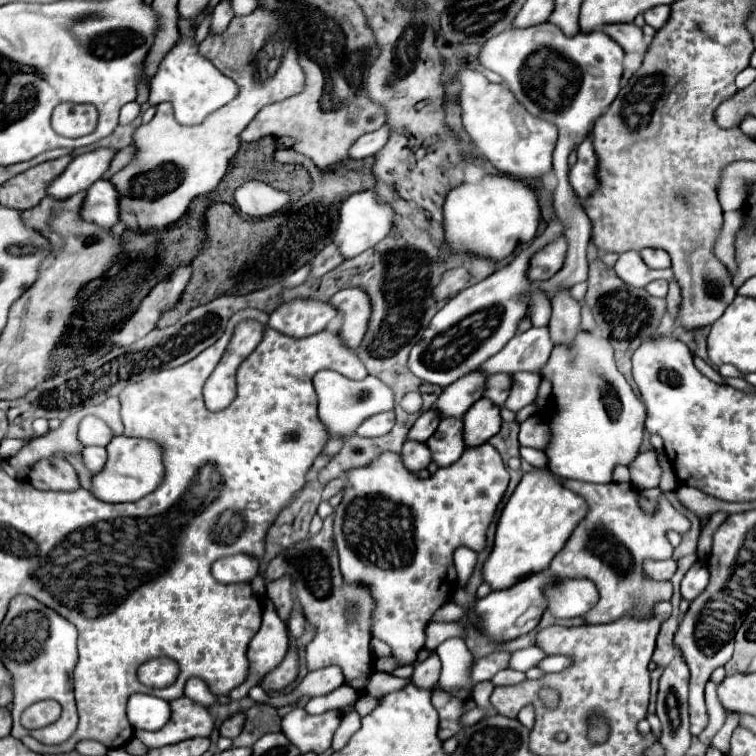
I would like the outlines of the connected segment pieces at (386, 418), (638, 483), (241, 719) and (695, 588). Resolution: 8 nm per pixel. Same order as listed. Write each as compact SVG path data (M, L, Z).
M389 410L389 412L381 412L381 414L375 414L371 418L367 418L359 428L357 428L357 434L359 436L365 436L365 438L375 438L375 436L383 436L387 434L395 424L395 412Z
M641 452L637 460L631 464L631 484L635 488L655 488L659 486L661 466L657 462L657 452Z
M239 712L239 714L231 716L231 718L227 718L225 720L225 736L227 738L239 736L241 730L243 730L243 724L245 724L245 712Z
M703 560L695 562L693 568L685 574L683 582L681 582L681 596L685 600L695 600L705 588L707 588L707 582L709 582L709 570L707 570L707 564Z

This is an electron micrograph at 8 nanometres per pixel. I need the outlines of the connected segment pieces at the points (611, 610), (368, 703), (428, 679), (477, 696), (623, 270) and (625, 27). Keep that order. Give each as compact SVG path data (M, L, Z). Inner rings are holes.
M565 480L563 484L587 500L589 512L579 522L565 548L551 560L549 570L563 578L587 578L597 586L601 600L585 614L589 624L615 622L625 614L649 616L655 602L671 598L671 584L647 580L641 564L645 558L671 558L673 546L667 540L667 532L675 530L685 534L691 526L689 520L679 514L665 496L661 496L659 510L653 516L645 514L637 504L639 492L631 484L587 484L577 480Z
M369 694L359 696L359 700L357 700L357 704L355 704L355 708L357 708L357 712L359 712L361 718L367 716L369 712L373 712L377 706L379 706L379 698L373 698L373 696L369 696Z
M431 654L425 662L415 664L415 672L411 676L411 682L417 684L417 688L433 690L433 686L439 680L439 672L441 672L441 660L437 654Z
M479 682L479 684L475 684L475 688L473 688L473 700L475 700L481 708L489 708L489 706L491 706L489 696L491 696L493 688L495 688L495 686L493 686L491 682Z
M623 252L615 264L615 272L617 276L635 286L635 288L645 288L649 282L657 280L657 278L673 278L671 270L651 270L639 256L639 252Z
M607 24L603 32L619 42L625 52L641 52L641 28L635 24Z

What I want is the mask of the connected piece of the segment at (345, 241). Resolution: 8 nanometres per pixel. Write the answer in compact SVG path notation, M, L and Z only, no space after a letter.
M365 190L365 192L353 194L341 206L339 226L335 230L333 242L339 244L339 250L343 252L345 258L353 258L353 256L365 252L367 248L375 246L377 242L381 242L387 236L387 232L391 232L391 228L393 228L393 216L395 216L395 212L391 208L391 204L387 204L375 192Z

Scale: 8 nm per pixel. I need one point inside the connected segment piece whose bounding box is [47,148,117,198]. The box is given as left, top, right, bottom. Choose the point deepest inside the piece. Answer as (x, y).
(89, 167)

